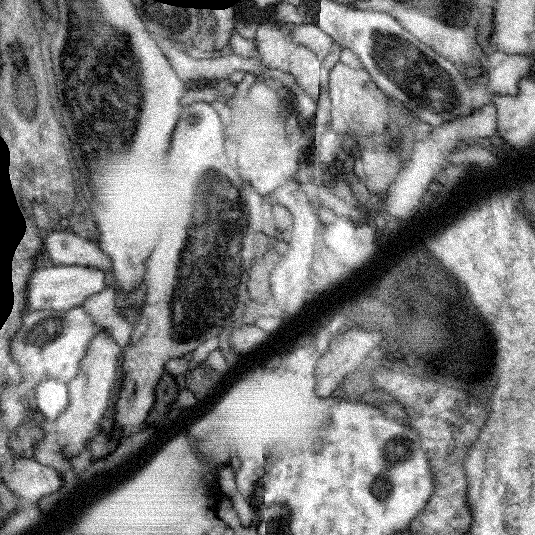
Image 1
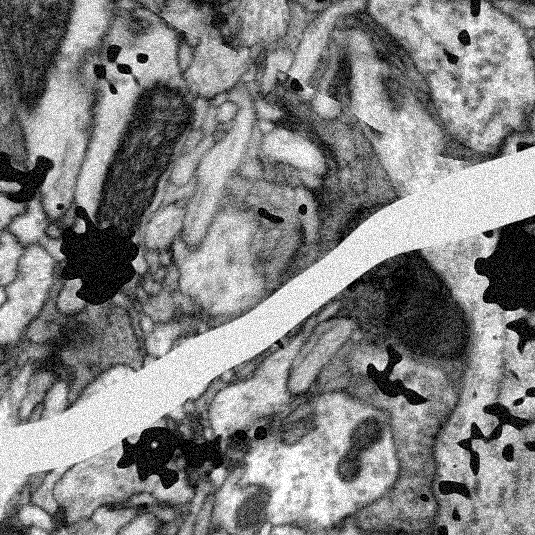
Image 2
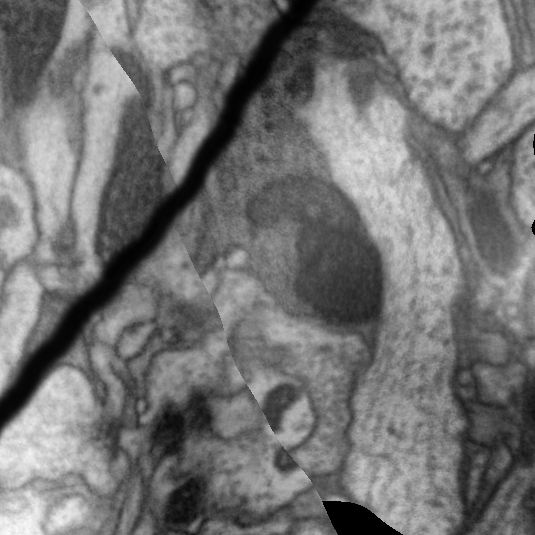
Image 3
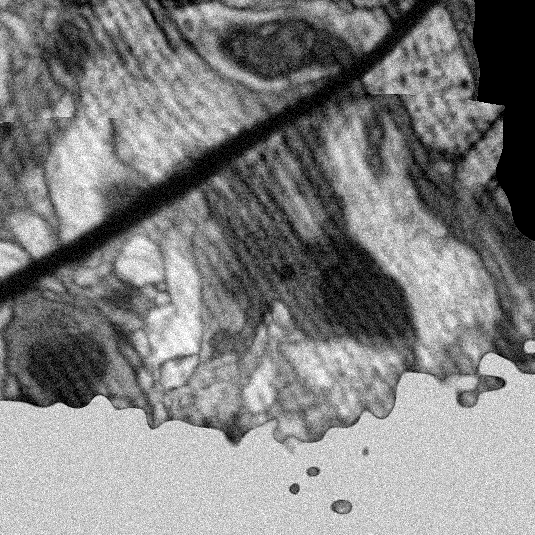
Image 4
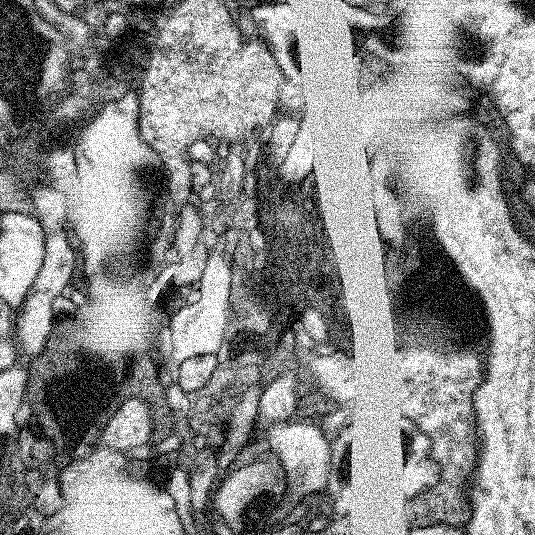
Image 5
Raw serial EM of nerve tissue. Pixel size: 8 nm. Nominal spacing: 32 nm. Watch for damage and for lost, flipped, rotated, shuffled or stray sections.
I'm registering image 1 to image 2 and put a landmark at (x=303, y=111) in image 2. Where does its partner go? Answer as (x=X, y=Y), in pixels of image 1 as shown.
(x=369, y=209)

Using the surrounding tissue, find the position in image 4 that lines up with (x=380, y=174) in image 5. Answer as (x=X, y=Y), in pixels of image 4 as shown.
(x=287, y=176)

